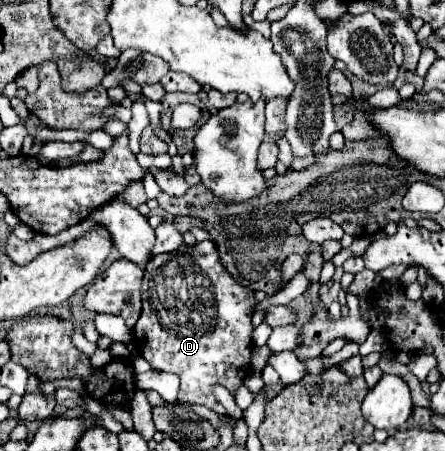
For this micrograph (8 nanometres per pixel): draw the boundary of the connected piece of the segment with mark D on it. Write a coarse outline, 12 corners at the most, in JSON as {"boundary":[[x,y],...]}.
{"boundary":[[214,243],[146,265],[136,347],[178,401],[226,409],[250,373],[254,291]]}

